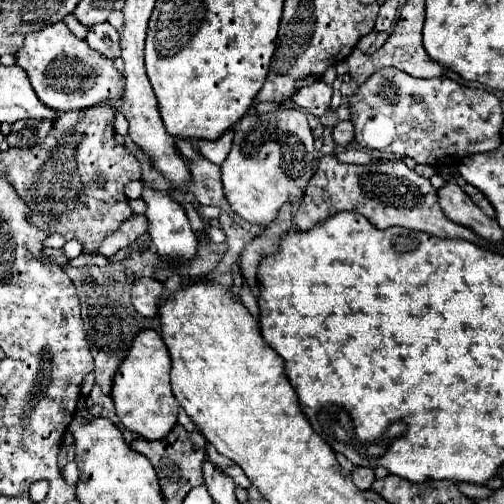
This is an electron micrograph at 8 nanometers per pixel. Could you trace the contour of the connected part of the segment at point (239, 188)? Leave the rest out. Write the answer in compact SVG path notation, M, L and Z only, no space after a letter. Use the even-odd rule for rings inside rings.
M299 109L271 115L247 113L235 123L233 147L221 165L225 197L231 209L251 225L269 227L281 205L297 201L315 171L315 147L307 115Z

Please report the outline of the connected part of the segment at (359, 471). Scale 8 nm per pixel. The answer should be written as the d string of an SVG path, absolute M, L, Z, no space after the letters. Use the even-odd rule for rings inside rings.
M355 467L351 471L351 479L359 489L371 489L375 475L373 475L373 469L369 469L369 467Z

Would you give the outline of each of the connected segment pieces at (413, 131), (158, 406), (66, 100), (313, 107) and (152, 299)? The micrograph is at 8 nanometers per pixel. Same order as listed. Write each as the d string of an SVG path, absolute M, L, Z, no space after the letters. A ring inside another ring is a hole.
M383 67L379 75L375 71L365 85L357 89L349 105L355 141L362 148L411 157L417 163L443 167L449 151L449 165L457 165L463 157L493 151L501 145L503 111L499 99L485 89L465 87L449 77L417 79L395 67ZM393 75L403 75L403 91L397 103L379 97L379 85L385 83L385 79L393 79Z
M155 329L141 331L141 335L133 339L133 347L129 349L125 363L121 363L113 379L113 403L125 429L145 439L163 439L167 433L173 431L173 427L177 425L179 405L171 393L169 371L171 357L159 331Z
M63 21L27 35L15 59L27 73L37 97L55 111L85 111L103 101L117 105L123 99L125 77L115 69L113 61L93 51L85 39L77 39Z
M320 80L297 91L293 95L293 103L315 117L321 117L331 107L331 95L333 95L333 87Z
M141 277L133 283L131 303L137 313L145 317L155 317L159 313L159 299L163 297L163 283L151 277Z

